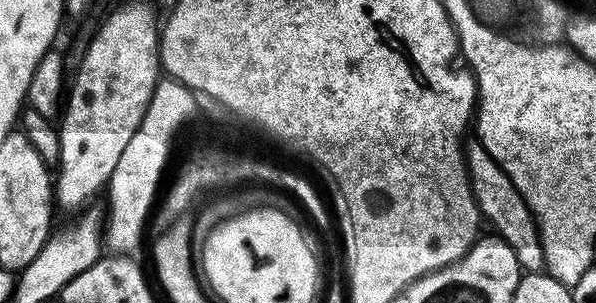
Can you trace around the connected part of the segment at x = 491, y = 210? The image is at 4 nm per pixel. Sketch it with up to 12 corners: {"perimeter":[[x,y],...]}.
{"perimeter":[[478,141],[464,144],[480,214],[524,272],[542,272],[535,217]]}

